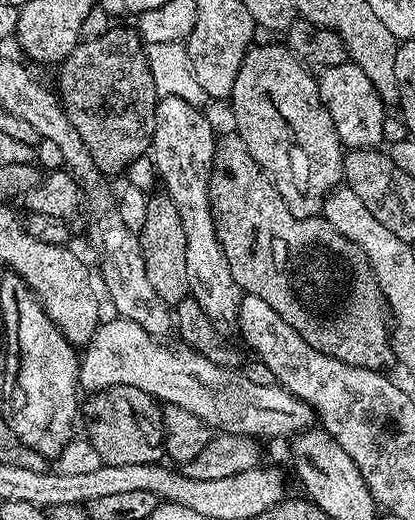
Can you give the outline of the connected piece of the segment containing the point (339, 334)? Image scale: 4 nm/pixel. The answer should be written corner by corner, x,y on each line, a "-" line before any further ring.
238,133
230,134
220,134
215,144
215,156
211,162
211,212
215,214
215,228
221,241
221,249
229,261
229,269
233,273
235,286
239,288
240,292
261,297
261,301
269,304
269,309
273,309
273,313
277,313
281,317
281,321
285,321
285,325
292,327
294,331
303,337
305,342
313,345
321,353
332,355
333,358
340,359
351,367
364,367
370,371
387,369
387,366
393,363
395,359
395,351
391,347
392,328
389,326
387,299
383,295
382,289
379,288
379,282
373,273
371,263
365,257
365,253
359,247
359,244
349,241
339,231
332,231
331,226
327,224
327,220
322,217
314,219
293,217
289,205
285,205
281,193
277,193
275,183
267,176
263,166
257,161
253,161
253,153
249,153
249,149
245,149
245,141
241,141

